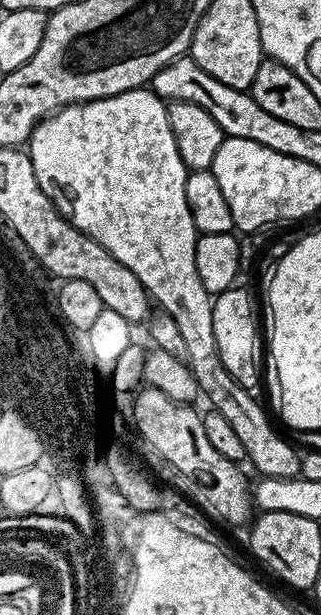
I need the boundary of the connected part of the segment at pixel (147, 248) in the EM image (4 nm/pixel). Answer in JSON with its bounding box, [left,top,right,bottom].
[27,87,301,478]

